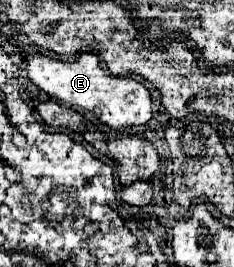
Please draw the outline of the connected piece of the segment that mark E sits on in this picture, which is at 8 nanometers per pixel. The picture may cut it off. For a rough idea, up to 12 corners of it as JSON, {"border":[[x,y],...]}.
{"border":[[35,54],[29,80],[111,130],[151,120],[151,94],[95,54]]}

